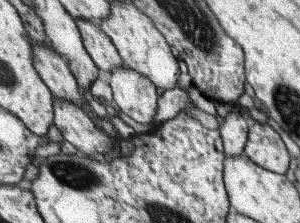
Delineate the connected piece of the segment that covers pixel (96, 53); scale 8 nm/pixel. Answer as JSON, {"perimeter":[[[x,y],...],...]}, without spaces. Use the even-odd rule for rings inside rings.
{"perimeter":[[[76,18],[76,20],[85,40],[85,47],[104,75],[109,75],[115,68],[126,65],[114,41],[99,24],[87,18]]]}

